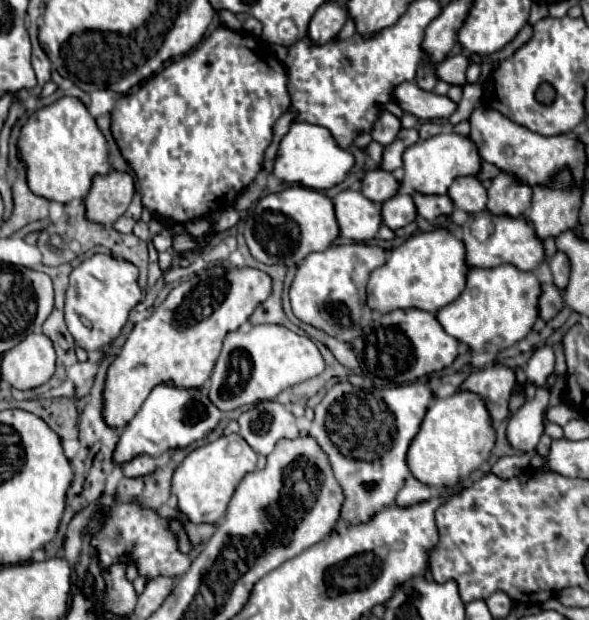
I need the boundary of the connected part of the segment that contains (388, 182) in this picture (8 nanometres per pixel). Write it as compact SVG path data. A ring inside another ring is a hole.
M382 168L368 170L362 178L362 194L370 198L372 202L386 202L386 198L392 198L398 192L398 180L392 176L392 172L386 172Z

